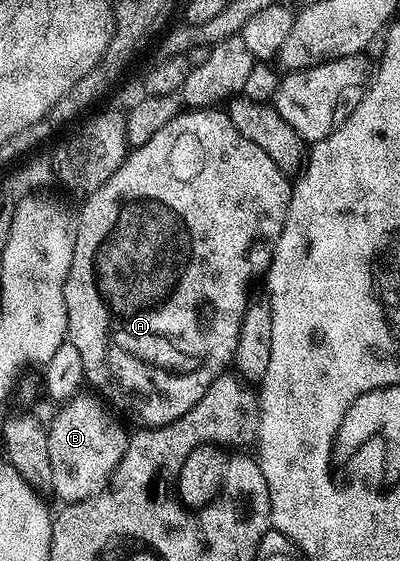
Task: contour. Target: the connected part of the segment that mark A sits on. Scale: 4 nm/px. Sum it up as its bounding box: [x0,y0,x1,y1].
[62,108,292,428]

